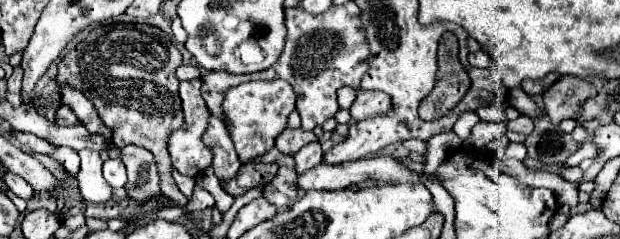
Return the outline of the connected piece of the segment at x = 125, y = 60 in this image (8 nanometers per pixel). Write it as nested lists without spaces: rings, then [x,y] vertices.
[[[114,22],[94,28],[86,40],[68,50],[58,62],[56,82],[62,86],[76,86],[84,90],[88,100],[96,106],[102,122],[112,128],[112,144],[122,150],[126,144],[148,148],[156,158],[160,170],[162,194],[172,206],[184,206],[186,196],[176,188],[170,176],[168,134],[182,126],[182,106],[178,96],[176,68],[182,64],[182,54],[172,46],[170,38],[148,24]]]

